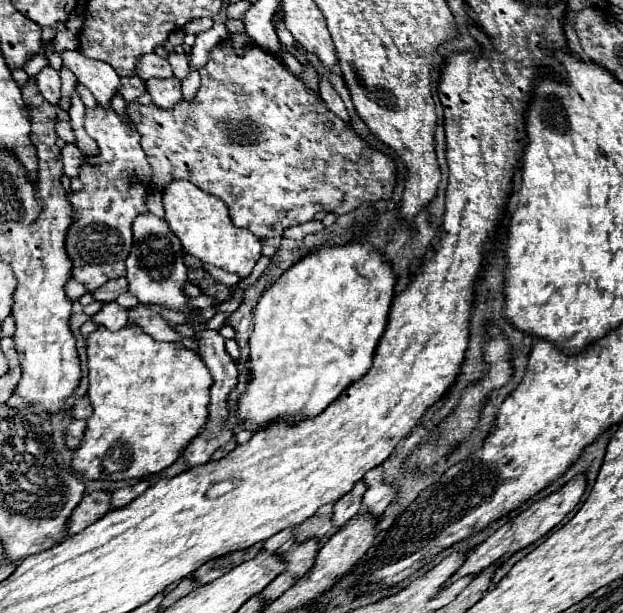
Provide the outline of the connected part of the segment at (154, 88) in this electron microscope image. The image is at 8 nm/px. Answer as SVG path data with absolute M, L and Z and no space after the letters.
M153 77L153 79L147 79L145 85L153 97L153 103L159 105L161 109L167 109L167 107L171 109L173 105L177 105L183 99L181 81L177 77L167 77L167 79Z

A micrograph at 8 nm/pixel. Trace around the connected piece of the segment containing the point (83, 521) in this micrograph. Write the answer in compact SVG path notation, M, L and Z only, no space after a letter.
M93 491L85 493L81 503L71 511L71 517L67 519L67 537L77 535L91 523L95 523L99 517L103 517L109 511L109 493L107 491Z

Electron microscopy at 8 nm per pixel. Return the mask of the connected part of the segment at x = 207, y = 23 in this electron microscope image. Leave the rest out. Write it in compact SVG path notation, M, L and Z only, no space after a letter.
M201 17L201 19L193 19L191 23L187 23L187 25L183 27L183 31L185 31L185 33L199 35L199 33L211 29L211 27L213 27L213 19L209 19L209 17Z

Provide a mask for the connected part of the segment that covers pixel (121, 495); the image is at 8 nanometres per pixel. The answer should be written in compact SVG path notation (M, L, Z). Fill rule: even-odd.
M139 481L139 483L135 483L133 487L123 487L123 489L113 491L113 493L111 493L111 509L123 507L123 505L131 503L131 501L133 501L137 495L141 495L149 485L151 485L149 481Z

